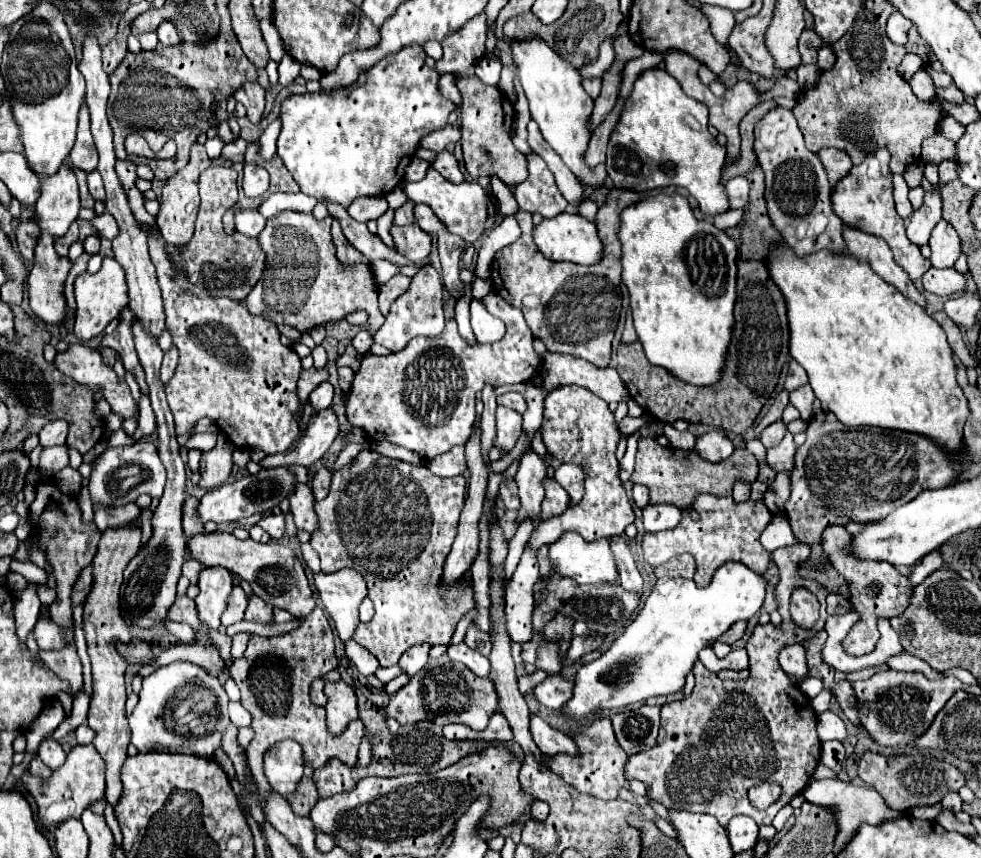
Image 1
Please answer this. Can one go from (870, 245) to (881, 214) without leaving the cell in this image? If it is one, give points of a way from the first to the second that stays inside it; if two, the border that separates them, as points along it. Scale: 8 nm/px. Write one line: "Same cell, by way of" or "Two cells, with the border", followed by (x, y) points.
Two cells, with the border (844, 225), (856, 227), (865, 233), (882, 237), (889, 244), (897, 265), (900, 265), (914, 282)

